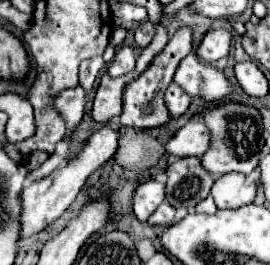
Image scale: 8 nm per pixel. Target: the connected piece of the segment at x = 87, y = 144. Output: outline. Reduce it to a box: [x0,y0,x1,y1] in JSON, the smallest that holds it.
[22,126,118,238]

